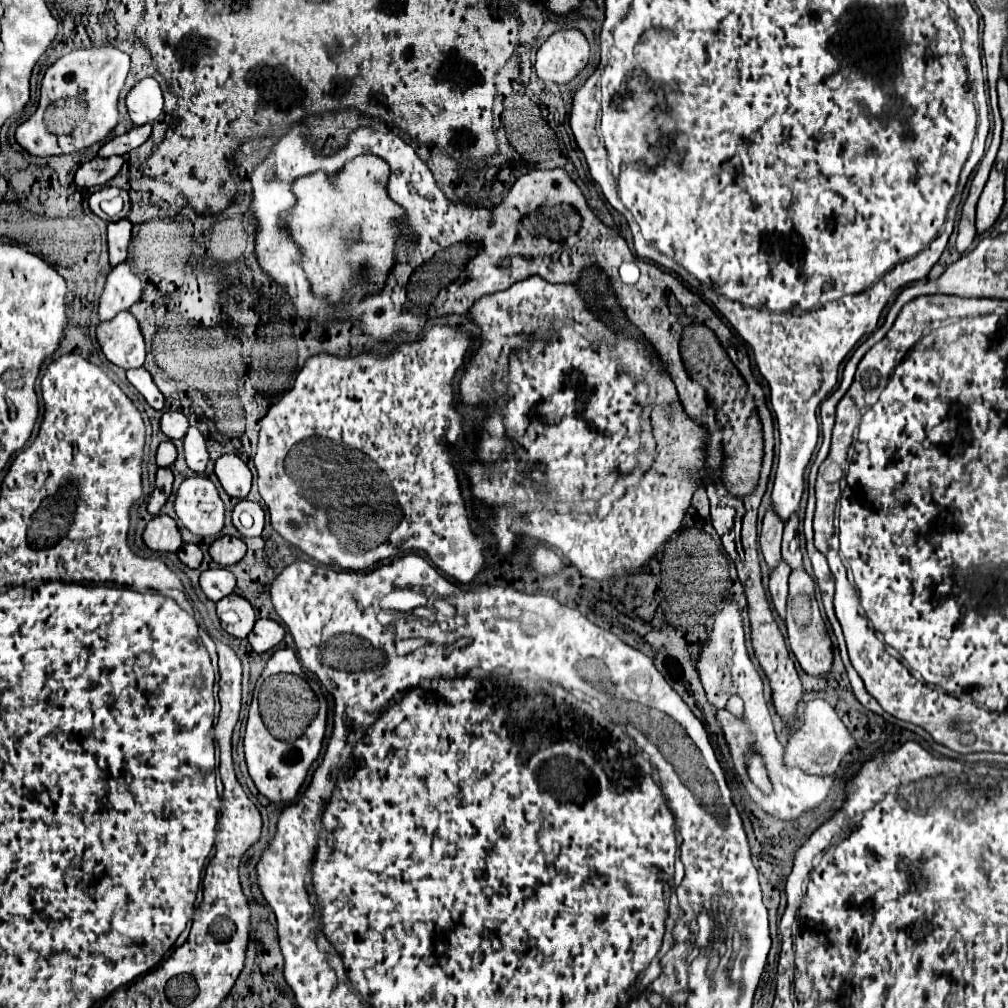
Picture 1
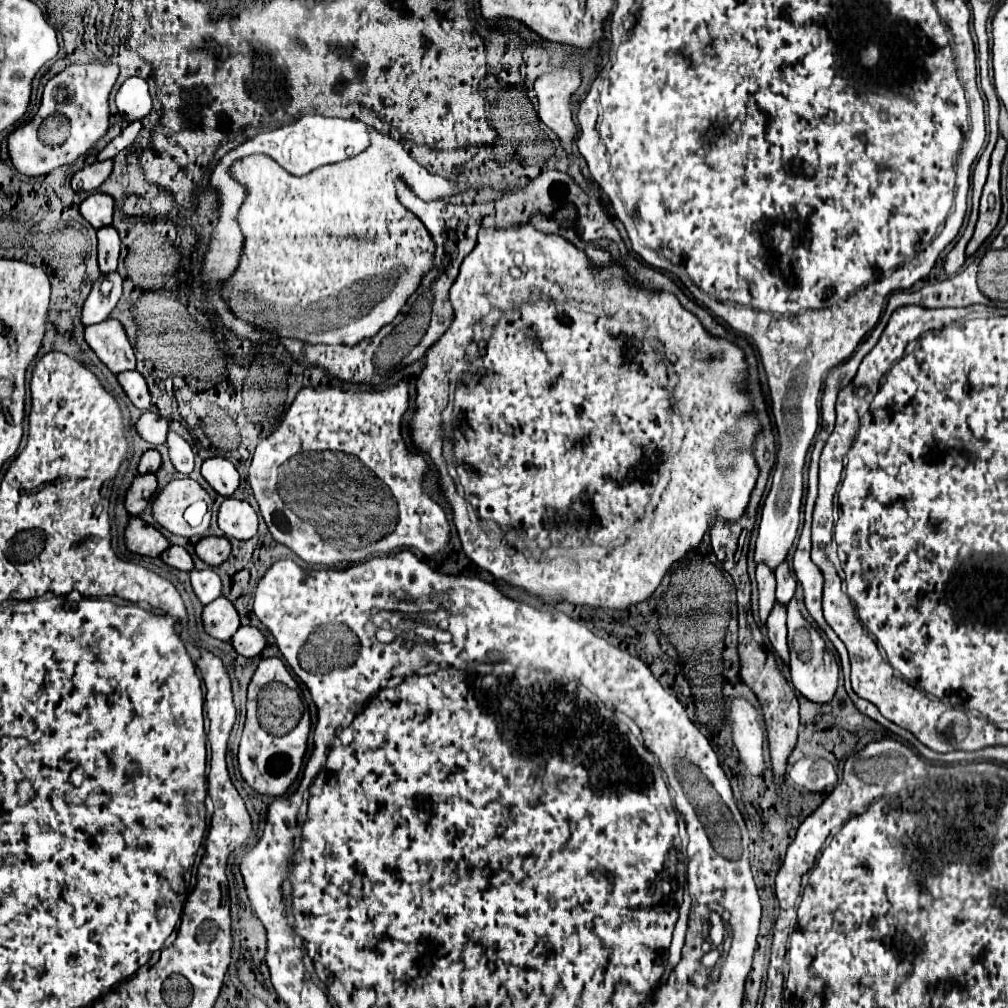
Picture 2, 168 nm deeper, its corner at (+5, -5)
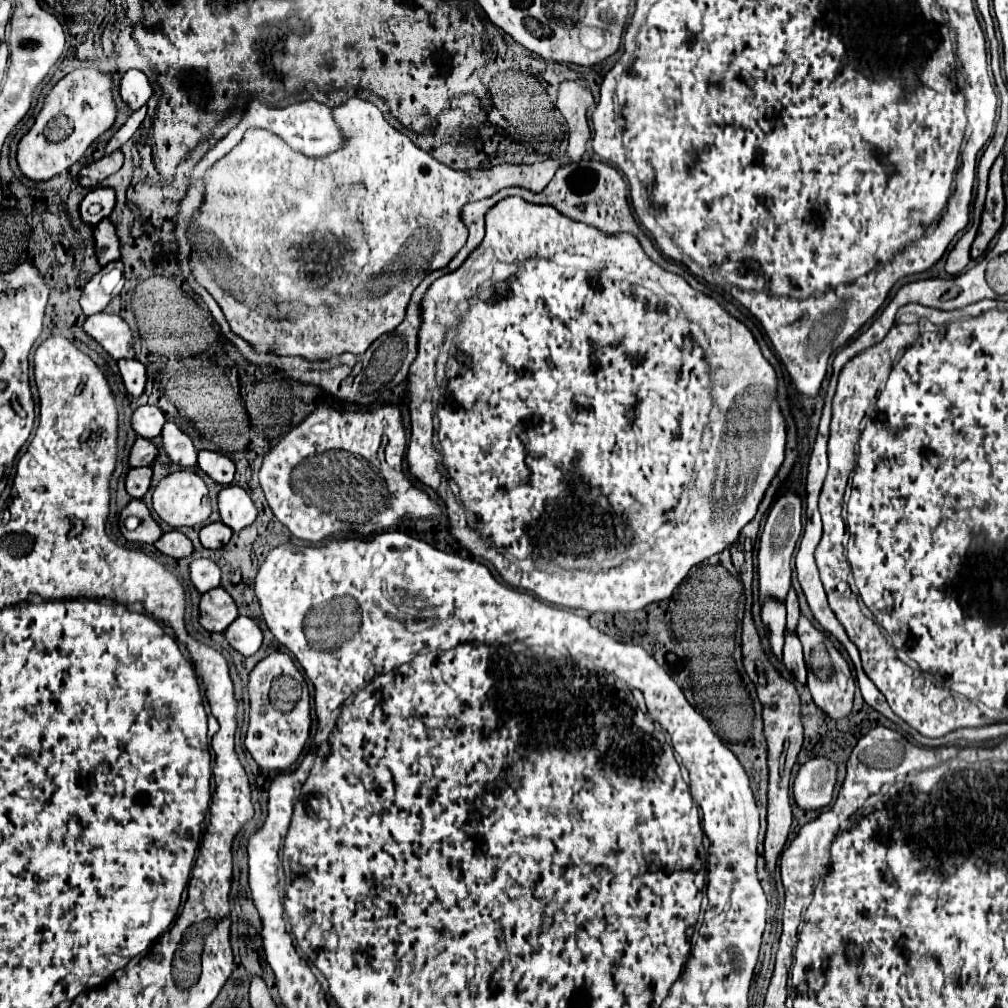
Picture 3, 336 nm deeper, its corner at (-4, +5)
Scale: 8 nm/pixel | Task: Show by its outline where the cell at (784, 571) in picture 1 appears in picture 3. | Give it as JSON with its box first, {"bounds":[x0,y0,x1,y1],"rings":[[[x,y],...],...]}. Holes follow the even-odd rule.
{"bounds":[783,631,805,683],"rings":[[[785,631],[785,647],[783,647],[783,663],[785,667],[795,675],[797,681],[805,683],[805,661],[803,661],[803,651],[797,635],[793,631]]]}

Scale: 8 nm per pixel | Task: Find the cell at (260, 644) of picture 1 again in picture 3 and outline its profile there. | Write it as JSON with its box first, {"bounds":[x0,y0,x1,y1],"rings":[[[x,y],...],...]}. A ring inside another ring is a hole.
{"bounds":[225,617,263,657],"rings":[[[237,617],[233,625],[229,625],[229,633],[225,631],[225,637],[231,643],[231,647],[245,657],[257,653],[257,649],[263,643],[263,631],[249,617]]]}

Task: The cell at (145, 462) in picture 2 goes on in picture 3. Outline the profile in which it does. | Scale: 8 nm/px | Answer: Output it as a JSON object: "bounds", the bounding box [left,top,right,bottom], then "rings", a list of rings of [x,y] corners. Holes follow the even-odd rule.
{"bounds":[129,437,157,467],"rings":[[[139,437],[131,449],[131,455],[129,455],[129,465],[131,467],[149,467],[153,465],[153,461],[157,459],[157,445],[151,441],[151,439],[143,439]]]}

